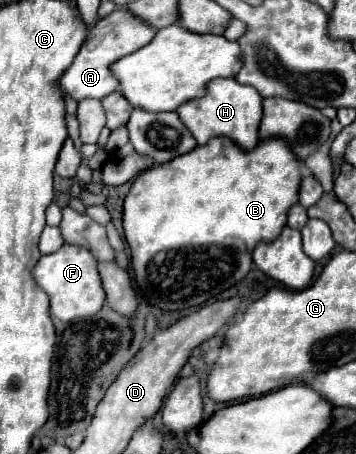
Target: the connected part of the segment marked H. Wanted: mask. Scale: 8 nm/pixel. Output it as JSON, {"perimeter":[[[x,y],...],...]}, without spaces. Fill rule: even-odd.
{"perimeter":[[[216,78],[208,84],[208,94],[204,98],[190,100],[178,110],[180,120],[192,130],[192,136],[200,146],[204,146],[212,136],[226,136],[238,148],[252,150],[258,144],[258,126],[262,118],[262,96],[246,84],[236,82],[234,78]]]}

